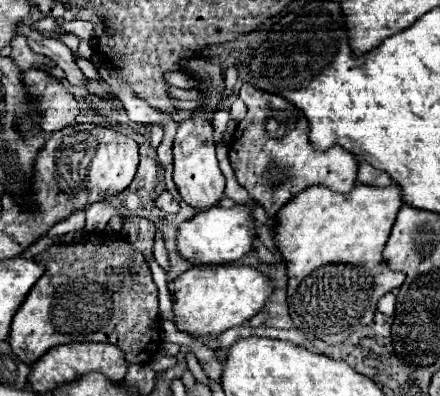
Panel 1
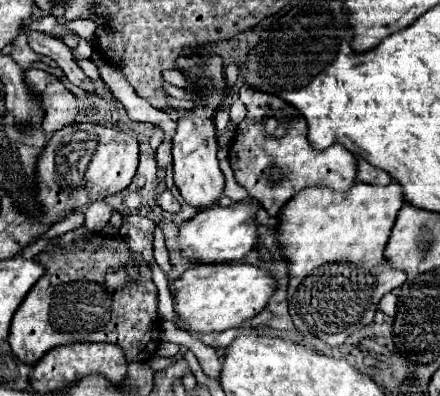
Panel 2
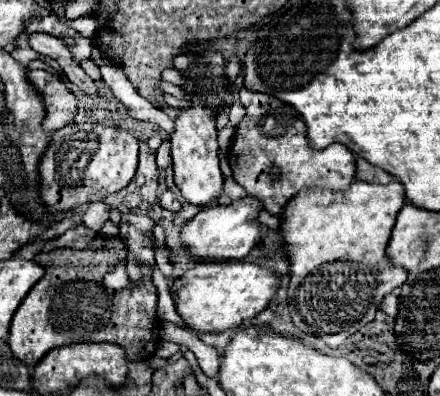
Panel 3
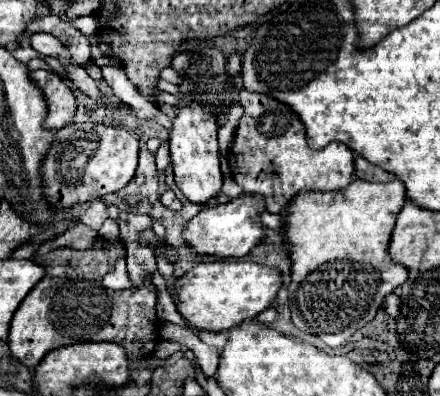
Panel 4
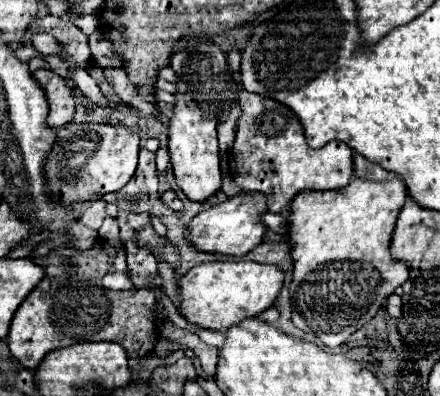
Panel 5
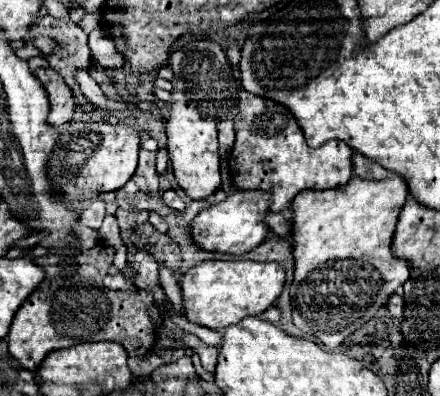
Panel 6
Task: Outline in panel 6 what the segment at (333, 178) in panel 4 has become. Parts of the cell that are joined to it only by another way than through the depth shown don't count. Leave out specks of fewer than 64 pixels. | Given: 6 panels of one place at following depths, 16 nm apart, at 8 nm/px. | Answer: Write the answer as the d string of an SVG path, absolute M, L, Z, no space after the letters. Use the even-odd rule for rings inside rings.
M246 90L240 92L238 98L238 108L240 116L236 118L234 130L236 130L236 142L230 152L230 176L236 182L238 188L242 190L262 190L270 194L270 212L282 212L284 208L290 206L294 196L302 190L314 188L314 190L328 190L328 188L340 188L350 182L352 178L352 150L342 142L342 140L330 140L328 144L312 150L302 134L300 124L296 122L294 114L264 96L254 96Z

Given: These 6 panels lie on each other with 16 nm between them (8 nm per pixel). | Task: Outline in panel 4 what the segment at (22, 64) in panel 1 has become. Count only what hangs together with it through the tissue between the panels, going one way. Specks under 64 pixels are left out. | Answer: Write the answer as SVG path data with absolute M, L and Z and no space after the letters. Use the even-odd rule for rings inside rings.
M22 36L22 38L20 38L20 42L18 42L18 48L12 52L12 56L14 56L16 60L20 60L22 64L26 64L26 62L30 62L32 58L38 58L38 52L30 46L28 38L26 38L26 36Z

